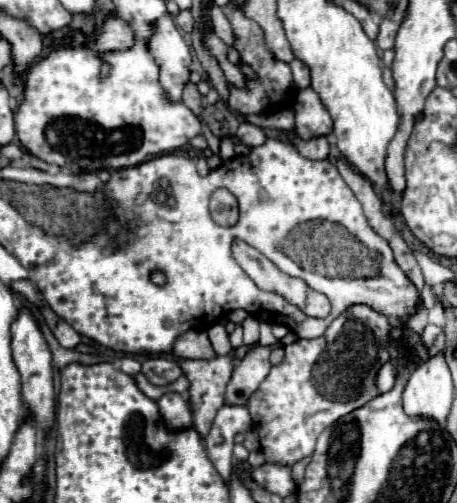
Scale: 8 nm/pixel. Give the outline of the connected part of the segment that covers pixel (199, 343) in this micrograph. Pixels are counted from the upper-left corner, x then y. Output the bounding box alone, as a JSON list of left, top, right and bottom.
[171,330,215,360]

